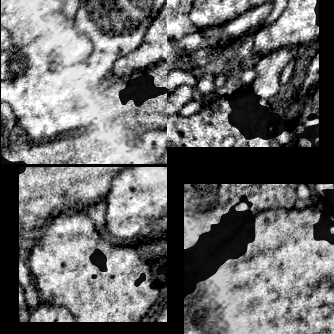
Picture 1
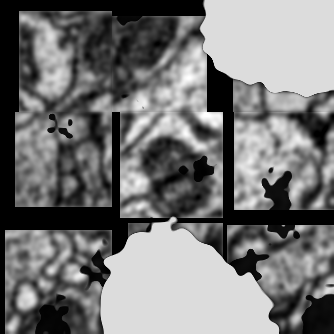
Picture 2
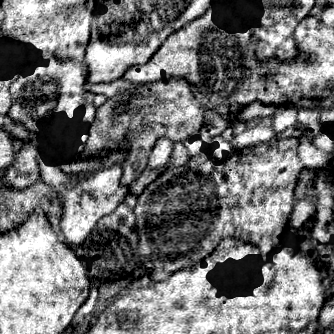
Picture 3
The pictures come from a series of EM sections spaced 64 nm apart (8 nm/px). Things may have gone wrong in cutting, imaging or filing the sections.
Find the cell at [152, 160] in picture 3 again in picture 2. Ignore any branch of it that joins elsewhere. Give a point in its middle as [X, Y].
[27, 299]

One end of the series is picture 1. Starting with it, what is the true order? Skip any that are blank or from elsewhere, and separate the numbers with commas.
1, 3, 2

